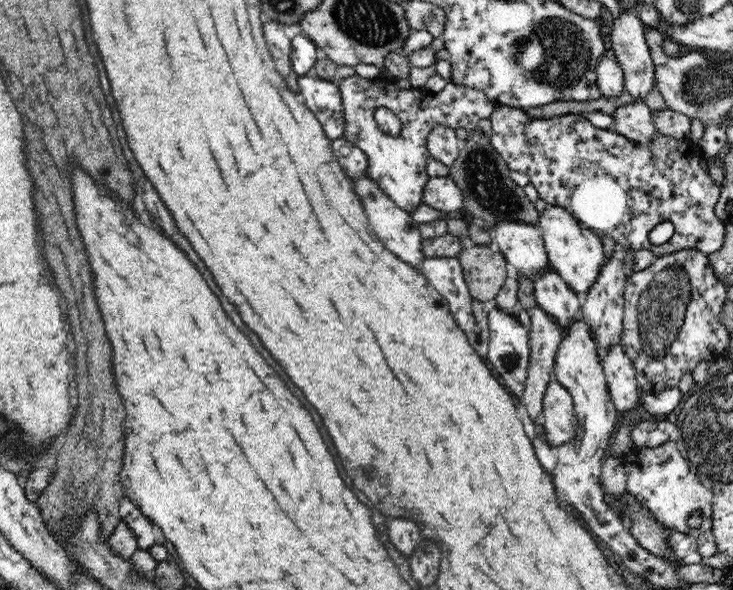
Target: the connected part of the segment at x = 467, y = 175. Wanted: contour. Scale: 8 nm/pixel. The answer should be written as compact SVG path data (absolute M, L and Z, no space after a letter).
M480 128L468 131L467 139L462 142L458 158L450 166L449 176L452 176L456 186L464 195L464 208L472 218L483 228L493 230L498 221L525 222L538 226L540 213L534 203L525 195L524 189L510 178L510 168L491 145L488 135Z

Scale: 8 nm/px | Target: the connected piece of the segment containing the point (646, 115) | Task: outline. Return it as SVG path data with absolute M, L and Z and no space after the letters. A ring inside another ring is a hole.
M633 102L620 105L613 117L615 131L628 140L645 144L652 140L652 134L656 131L652 121L652 111L645 102Z

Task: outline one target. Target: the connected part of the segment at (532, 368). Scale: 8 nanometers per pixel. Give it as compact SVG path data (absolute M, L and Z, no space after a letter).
M536 307L528 311L532 328L529 330L529 368L526 380L526 389L522 398L523 405L526 407L529 418L534 423L541 422L543 412L543 398L548 384L553 379L553 368L559 344L563 339L560 328L557 327L556 320L549 316L542 308Z

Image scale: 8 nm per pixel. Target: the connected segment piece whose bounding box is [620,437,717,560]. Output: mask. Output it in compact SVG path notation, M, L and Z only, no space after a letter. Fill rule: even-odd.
M677 437L670 438L662 446L656 448L634 448L630 452L625 453L620 459L626 471L627 490L629 494L632 494L632 498L640 503L642 507L645 507L649 511L649 514L652 514L653 518L656 519L656 522L662 524L668 530L675 529L676 531L693 536L698 543L698 550L704 560L714 556L717 553L716 539L714 539L714 535L712 534L712 500L714 496L712 491L704 486L691 471L691 468L688 466L688 460L684 459L678 448ZM694 514L698 515L698 518L701 519L700 526L691 525L690 518Z

